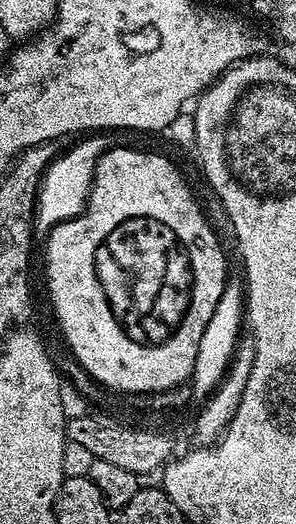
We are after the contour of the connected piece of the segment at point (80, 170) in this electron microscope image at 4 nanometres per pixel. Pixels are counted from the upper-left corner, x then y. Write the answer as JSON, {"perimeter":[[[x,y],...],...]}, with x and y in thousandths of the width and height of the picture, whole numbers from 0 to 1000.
{"perimeter":[[[321,254],[270,263],[267,273],[216,286],[199,302],[169,315],[132,353],[122,384],[115,439],[139,448],[169,445],[189,431],[236,416],[253,416],[291,399],[297,374],[307,370],[311,344],[321,340],[324,311],[338,296],[385,279],[389,269],[361,254]]]}

